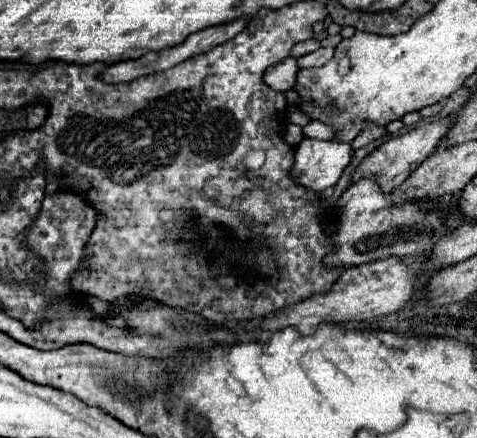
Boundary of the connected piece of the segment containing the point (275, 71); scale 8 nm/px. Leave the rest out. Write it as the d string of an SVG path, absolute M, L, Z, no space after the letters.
M286 57L284 61L280 61L280 63L276 63L276 65L266 69L264 83L268 87L272 87L274 91L288 91L296 83L296 73L298 73L296 59L294 57Z

